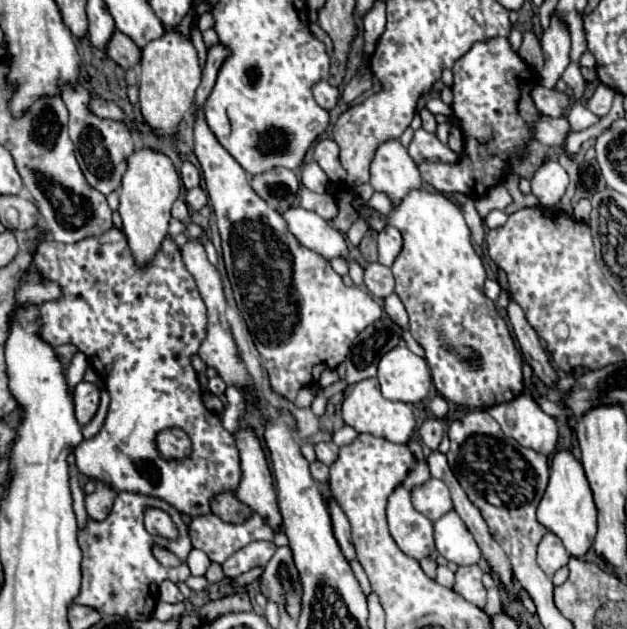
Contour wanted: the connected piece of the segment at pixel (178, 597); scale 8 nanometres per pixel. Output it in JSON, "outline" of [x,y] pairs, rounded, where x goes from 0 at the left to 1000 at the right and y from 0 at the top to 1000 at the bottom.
{"outline":[[[265,922],[255,928],[255,954],[268,957],[268,960],[281,960],[281,957],[293,957],[293,948],[287,944],[287,938],[281,935],[278,925]]]}

